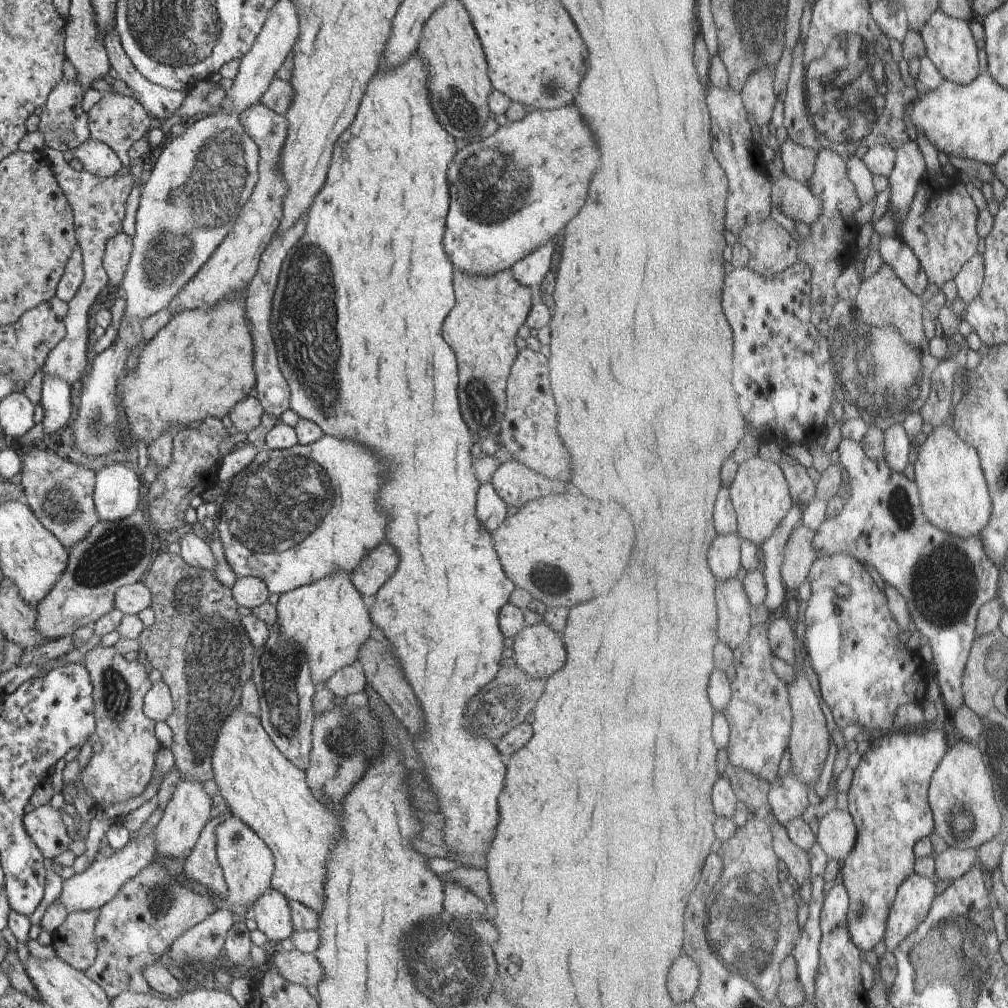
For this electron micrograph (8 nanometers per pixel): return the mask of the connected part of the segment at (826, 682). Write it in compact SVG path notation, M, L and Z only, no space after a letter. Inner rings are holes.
M846 553L822 557L814 565L809 581L812 584L812 597L806 612L808 631L804 644L812 666L819 675L824 699L832 708L838 726L841 730L852 725L870 730L898 730L897 714L900 708L908 703L923 705L927 700L928 681L934 674L934 666L920 651L906 646L905 633L900 622L894 618L888 594L878 586L876 578L859 558ZM842 584L850 587L849 598L842 598L838 594Z

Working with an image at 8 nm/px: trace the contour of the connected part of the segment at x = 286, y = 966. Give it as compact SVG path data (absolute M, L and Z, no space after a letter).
M298 949L273 952L274 968L284 980L302 986L318 986L323 970L316 955L300 952Z

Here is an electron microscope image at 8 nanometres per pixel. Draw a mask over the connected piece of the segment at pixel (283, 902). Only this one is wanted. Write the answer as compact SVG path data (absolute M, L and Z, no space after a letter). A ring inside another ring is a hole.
M270 888L257 898L251 916L275 947L294 931L288 899L276 889Z

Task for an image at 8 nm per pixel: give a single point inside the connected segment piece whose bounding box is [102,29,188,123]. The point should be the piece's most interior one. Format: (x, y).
(161, 103)

